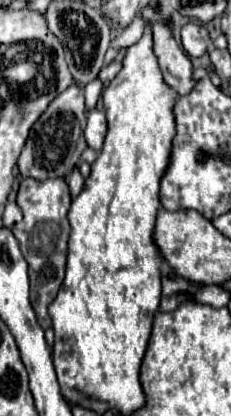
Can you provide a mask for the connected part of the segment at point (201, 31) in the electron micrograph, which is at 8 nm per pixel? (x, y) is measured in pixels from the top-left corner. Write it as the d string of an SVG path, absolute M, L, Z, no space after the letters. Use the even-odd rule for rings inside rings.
M189 22L183 26L181 30L181 42L185 52L191 58L199 58L201 54L207 52L211 38L209 38L209 30L205 24L197 24L197 22Z

